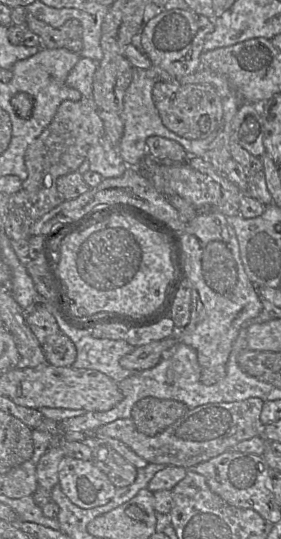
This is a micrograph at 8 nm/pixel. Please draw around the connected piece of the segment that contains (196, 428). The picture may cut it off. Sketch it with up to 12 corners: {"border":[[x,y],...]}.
{"border":[[208,403],[155,436],[131,418],[91,434],[190,468],[262,437],[263,404]]}

